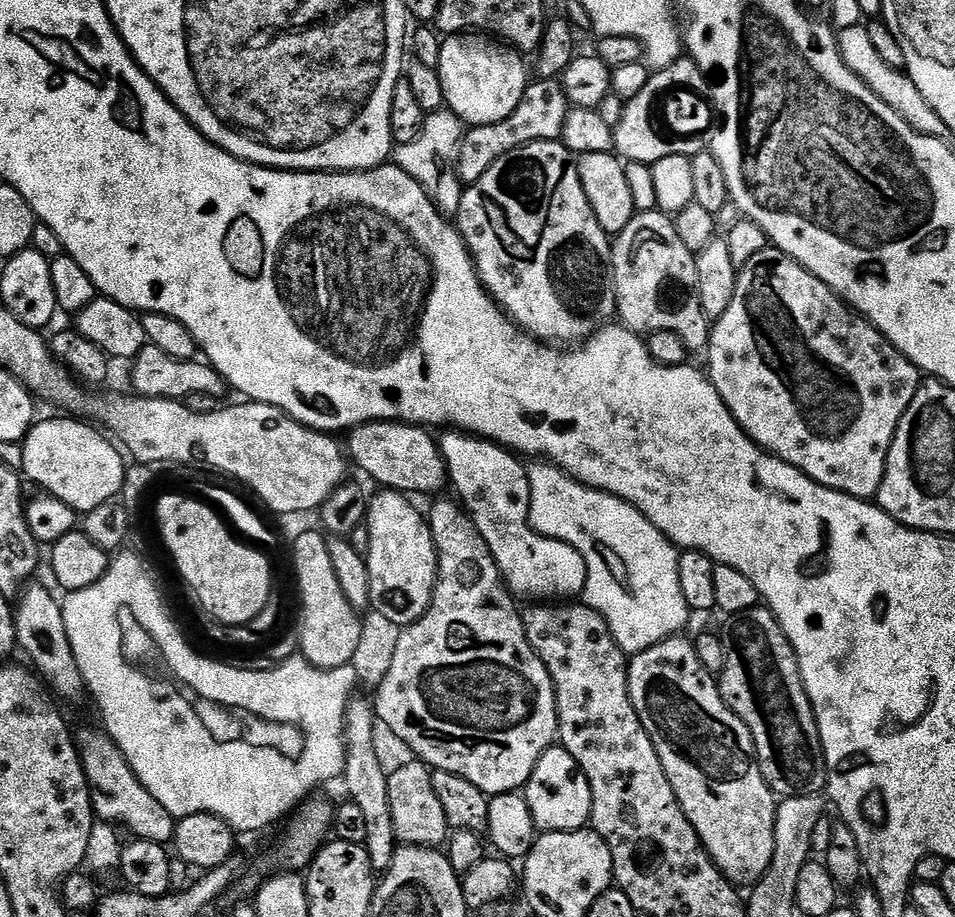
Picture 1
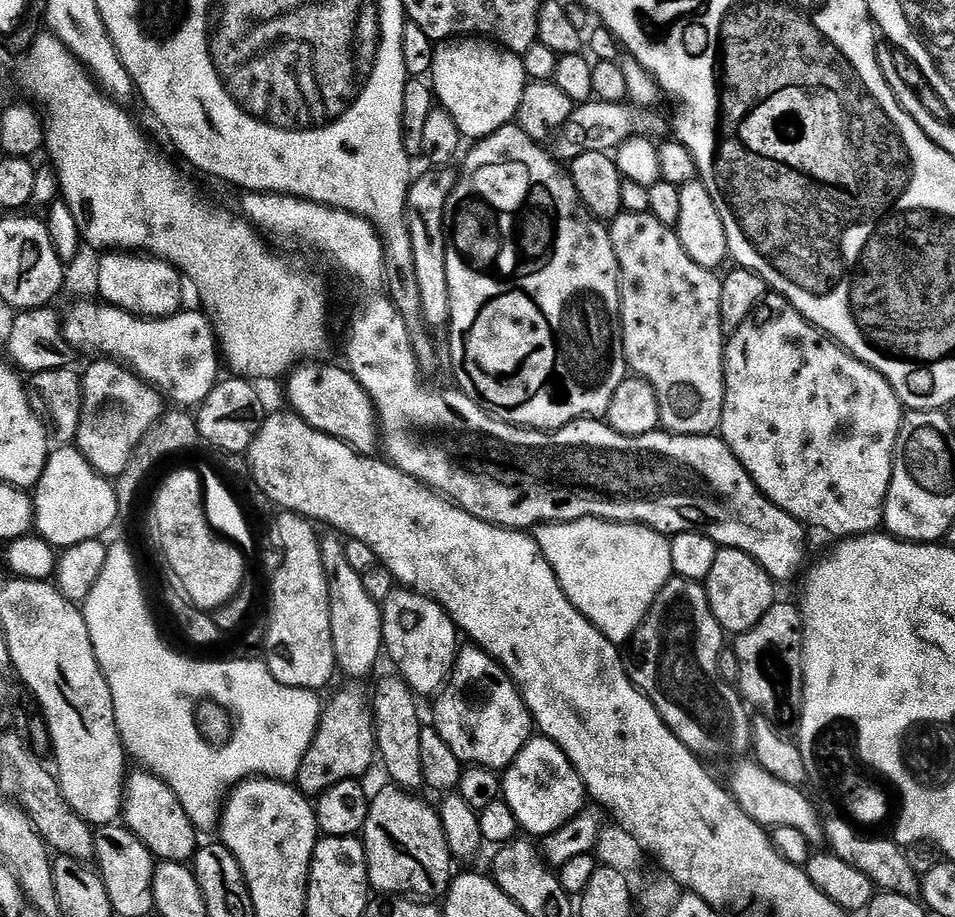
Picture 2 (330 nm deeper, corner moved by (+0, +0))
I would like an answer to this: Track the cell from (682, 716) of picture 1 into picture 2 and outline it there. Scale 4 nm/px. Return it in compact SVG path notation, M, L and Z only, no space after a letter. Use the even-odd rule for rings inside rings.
M673 575L654 598L624 656L632 684L659 710L668 729L697 754L747 749L752 738L749 709L718 670L720 654L726 648L724 639L726 633L710 610L707 587Z

